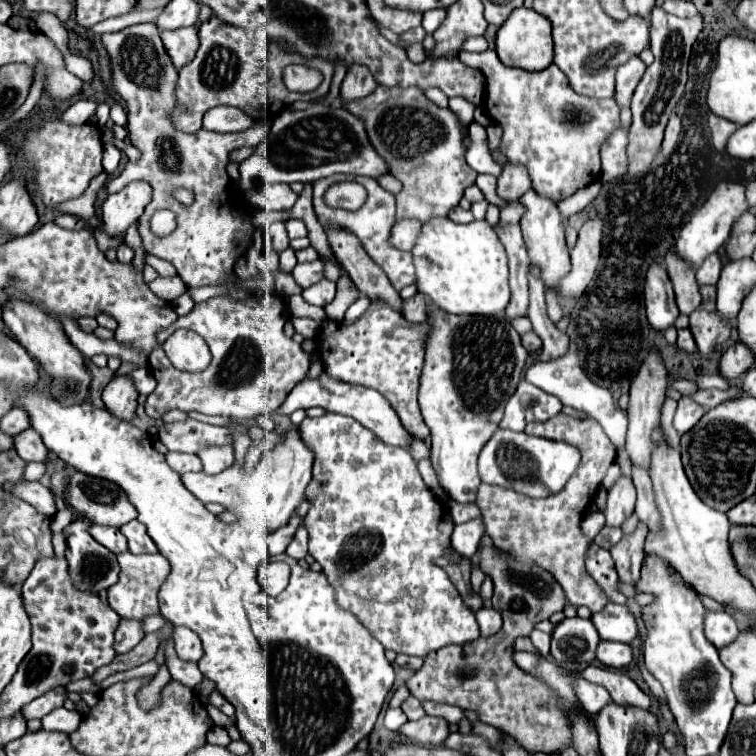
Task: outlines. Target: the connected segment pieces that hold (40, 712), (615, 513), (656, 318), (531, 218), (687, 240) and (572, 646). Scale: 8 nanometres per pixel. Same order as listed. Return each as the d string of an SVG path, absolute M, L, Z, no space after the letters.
M65 687L63 689L53 689L37 699L33 699L29 705L23 707L23 717L29 721L29 719L43 719L47 713L51 713L53 709L57 707L63 707L63 701L65 701Z
M621 477L607 495L607 509L605 509L607 527L613 529L621 527L633 511L635 511L635 487L629 479Z
M651 265L645 281L645 307L647 319L653 329L667 331L675 325L679 309L675 303L675 293L667 271L661 265Z
M529 189L519 199L519 203L525 207L525 213L521 217L521 231L523 231L523 239L525 239L525 245L527 245L529 259L531 259L531 263L541 267L541 271L545 275L543 281L553 289L553 287L557 287L559 279L565 277L571 269L569 249L567 249L567 243L565 243L567 219L561 215L561 211L559 211L559 207L553 199L545 199L543 195L535 193L533 189Z
M719 183L713 193L709 195L709 199L705 201L705 205L691 217L691 221L681 229L681 235L673 247L673 253L685 261L693 271L699 271L699 267L703 265L703 261L711 255L717 253L723 243L729 237L731 225L733 221L747 209L747 201L745 201L745 185L741 183Z
M563 619L551 633L551 657L557 663L589 665L595 661L595 647L601 641L591 619Z

